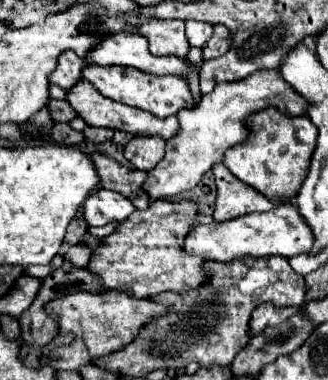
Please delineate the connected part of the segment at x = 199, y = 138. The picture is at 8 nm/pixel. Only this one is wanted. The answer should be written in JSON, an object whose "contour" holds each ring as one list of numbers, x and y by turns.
{"contour":[[279,68,257,70,251,76,237,82,221,82,213,92,203,94,197,106,183,108,179,118,179,132,175,138,167,142,163,160,149,172,145,182,145,192,151,200,175,196,199,184,201,176,213,168,213,164,221,162,225,152,237,144,245,144,251,136,251,128,247,120,267,108,277,108,287,116,303,116,307,114,307,100,291,88,291,84,281,76]]}

